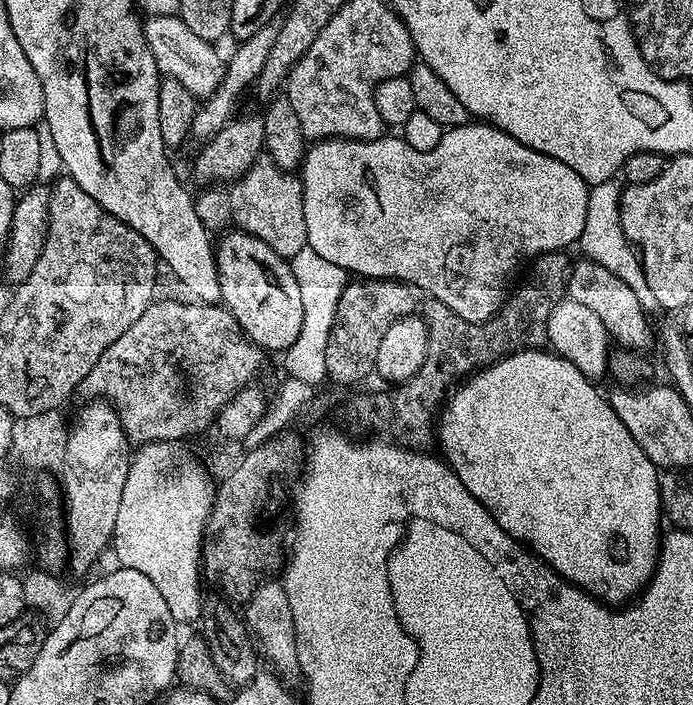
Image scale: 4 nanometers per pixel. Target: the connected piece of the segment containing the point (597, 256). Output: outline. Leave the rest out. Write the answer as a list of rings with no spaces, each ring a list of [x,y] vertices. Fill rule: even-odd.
[[[611,179],[589,187],[588,201],[586,202],[586,226],[582,226],[578,248],[584,251],[581,253],[587,259],[598,262],[598,266],[606,266],[606,270],[610,270],[610,274],[614,274],[619,280],[626,282],[626,286],[630,286],[630,290],[634,290],[634,294],[638,294],[644,309],[652,310],[657,307],[656,299],[654,294],[650,294],[650,286],[646,286],[644,268],[640,264],[639,255],[622,230],[622,222],[620,221],[622,188],[616,183],[615,179]]]

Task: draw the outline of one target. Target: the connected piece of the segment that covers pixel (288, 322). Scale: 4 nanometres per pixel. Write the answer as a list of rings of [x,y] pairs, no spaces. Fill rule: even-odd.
[[[228,230],[215,245],[216,254],[216,287],[221,301],[234,314],[238,326],[265,353],[287,353],[288,348],[302,334],[302,293],[298,290],[298,278],[294,278],[291,263],[279,256],[262,238],[251,236],[249,232]]]

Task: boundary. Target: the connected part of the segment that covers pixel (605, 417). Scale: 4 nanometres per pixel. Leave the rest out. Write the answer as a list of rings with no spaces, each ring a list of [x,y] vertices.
[[[551,350],[516,352],[513,356],[497,360],[495,364],[489,364],[488,367],[467,377],[447,397],[438,417],[438,444],[444,447],[442,456],[452,473],[459,478],[462,486],[466,486],[466,490],[470,490],[470,494],[474,494],[474,498],[478,498],[478,502],[482,502],[482,506],[486,506],[486,510],[495,518],[498,526],[506,530],[506,534],[510,534],[519,544],[535,552],[563,580],[577,584],[583,592],[588,592],[609,606],[624,606],[644,591],[656,570],[656,557],[660,555],[662,543],[660,472],[656,465],[650,462],[650,458],[642,454],[642,446],[638,446],[638,442],[630,438],[630,430],[626,430],[626,426],[622,426],[622,418],[614,414],[611,399],[605,393],[603,396],[596,387],[593,381],[584,377],[578,366],[566,362]]]

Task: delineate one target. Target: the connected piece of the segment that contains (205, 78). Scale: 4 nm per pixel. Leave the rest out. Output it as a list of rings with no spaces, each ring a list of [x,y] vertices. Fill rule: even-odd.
[[[179,15],[150,16],[143,21],[143,26],[144,37],[154,54],[154,62],[161,77],[182,82],[182,86],[186,86],[186,90],[198,98],[207,98],[218,90],[226,64],[222,56],[220,60],[216,53],[217,45],[213,41],[198,38],[198,34],[194,34],[194,30],[190,30],[190,26],[186,26]]]

